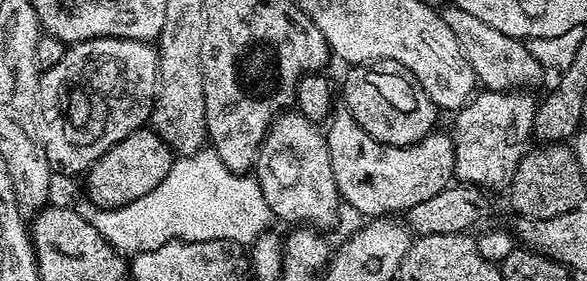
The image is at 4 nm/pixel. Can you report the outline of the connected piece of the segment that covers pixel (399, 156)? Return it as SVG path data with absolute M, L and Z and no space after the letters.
M340 108L331 115L326 126L328 151L330 152L330 168L334 168L334 180L338 184L338 192L345 203L349 202L354 209L364 216L396 216L414 208L414 204L422 204L422 200L430 200L430 196L438 196L453 181L454 144L451 133L433 132L427 134L421 142L413 146L387 146L385 142L374 140L357 122L347 108Z

